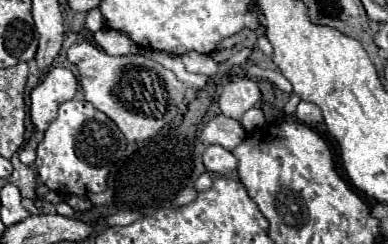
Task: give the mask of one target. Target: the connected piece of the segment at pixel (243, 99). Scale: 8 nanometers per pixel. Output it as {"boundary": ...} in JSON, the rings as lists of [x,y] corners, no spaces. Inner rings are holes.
{"boundary":[[[243,77],[243,79],[223,85],[223,91],[219,97],[219,107],[225,117],[241,121],[243,113],[247,109],[259,105],[259,101],[261,101],[261,93],[259,93],[257,83],[249,77]]]}

